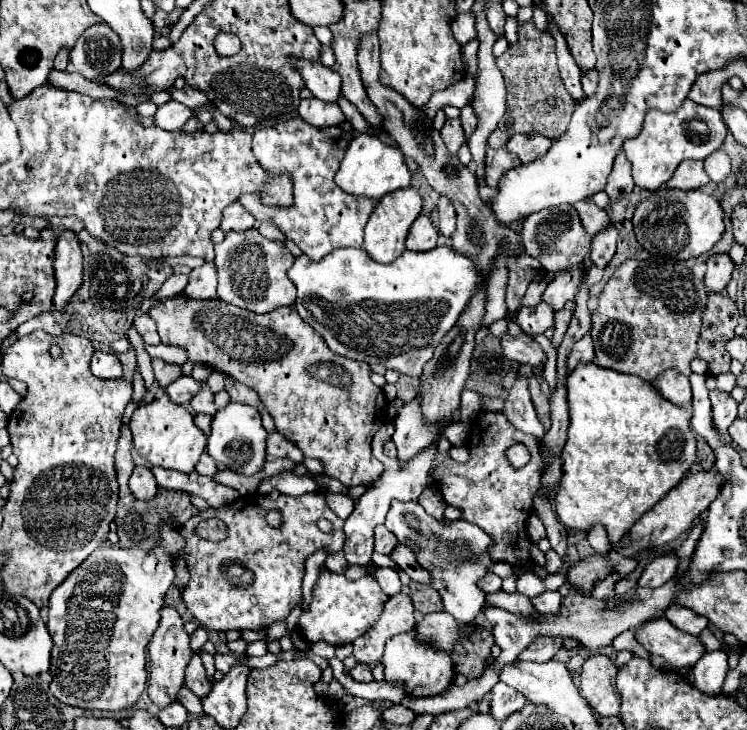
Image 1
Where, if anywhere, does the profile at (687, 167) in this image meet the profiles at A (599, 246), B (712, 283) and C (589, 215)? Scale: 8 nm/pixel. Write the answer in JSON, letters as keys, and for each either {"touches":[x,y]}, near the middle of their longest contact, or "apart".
{"A":"apart","B":"apart","C":"apart"}

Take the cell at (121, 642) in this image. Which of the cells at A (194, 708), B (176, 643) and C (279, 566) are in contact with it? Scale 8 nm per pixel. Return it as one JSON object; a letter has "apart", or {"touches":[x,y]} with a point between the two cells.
{"A":"apart","B":{"touches":[148,644]},"C":{"touches":[183,540]}}

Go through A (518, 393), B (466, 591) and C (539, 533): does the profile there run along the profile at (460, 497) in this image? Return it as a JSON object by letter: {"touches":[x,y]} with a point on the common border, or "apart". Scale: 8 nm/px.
{"A":{"touches":[522,431]},"B":{"touches":[485,532]},"C":{"touches":[526,528]}}

